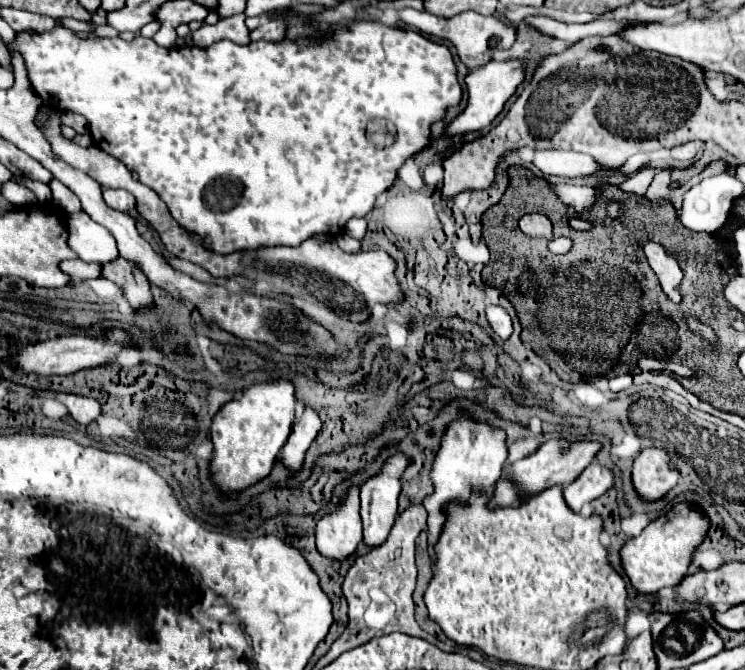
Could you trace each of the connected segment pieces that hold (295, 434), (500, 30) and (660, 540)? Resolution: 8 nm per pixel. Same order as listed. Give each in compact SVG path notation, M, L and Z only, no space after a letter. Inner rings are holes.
M304 407L302 415L298 417L298 421L292 427L292 433L286 441L286 445L282 447L282 461L284 465L296 473L302 467L304 461L304 453L310 447L310 443L314 441L314 437L318 435L322 423L318 413L312 407Z
M402 9L400 11L400 19L406 23L406 25L412 25L416 29L420 29L422 33L426 35L434 35L438 39L444 39L444 41L450 41L462 63L468 67L468 69L480 69L484 67L492 55L496 51L508 51L514 41L516 41L516 27L512 23L508 23L506 19L500 19L496 15L480 15L476 11L464 11L456 17L450 17L450 19L444 19L444 17L436 17L436 15L430 15L430 13L424 13L424 11L416 11L416 9ZM490 43L490 45L488 45Z
M686 501L676 503L666 515L650 521L638 537L622 547L624 573L640 593L656 593L662 587L672 587L688 575L694 551L708 537L708 531L710 519L698 507Z

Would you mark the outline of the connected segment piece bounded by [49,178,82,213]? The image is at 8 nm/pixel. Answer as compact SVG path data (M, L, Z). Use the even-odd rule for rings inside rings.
M53 178L49 183L49 187L51 188L53 203L65 213L80 212L82 210L78 197L60 181Z

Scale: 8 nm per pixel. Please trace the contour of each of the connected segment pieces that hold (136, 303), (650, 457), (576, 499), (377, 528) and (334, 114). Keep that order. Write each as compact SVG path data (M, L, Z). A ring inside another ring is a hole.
M116 257L114 261L104 263L102 275L122 287L124 297L128 299L128 303L134 309L152 303L150 283L148 283L146 275L140 271L140 267L136 263L128 261L124 257Z
M648 447L634 459L632 483L640 497L656 501L680 479L680 471L670 465L670 455L662 447Z
M592 463L588 469L582 471L582 475L564 487L564 499L574 509L580 511L580 507L600 495L604 495L614 485L614 473L608 467L602 467L600 463Z
M394 453L392 457L388 457L382 465L382 471L364 481L364 485L360 487L360 501L362 501L362 523L364 523L364 543L370 547L376 547L376 543L384 543L384 537L388 537L388 529L392 527L396 513L398 513L398 495L402 491L402 473L408 467L408 455L404 453Z
M354 19L350 23L338 23L334 27L330 27L332 33L328 33L324 37L322 43L314 43L314 41L306 41L304 37L298 37L298 39L282 39L282 41L254 41L254 43L248 43L248 45L236 45L232 41L218 41L206 49L202 47L172 47L172 49L166 49L166 47L160 47L154 43L154 39L146 39L146 37L134 37L132 41L124 41L120 37L92 37L92 39L82 39L76 35L76 31L68 29L68 27L62 27L62 25L56 25L54 29L50 31L44 31L44 33L36 33L36 31L20 31L16 33L14 41L10 45L6 45L10 57L12 57L12 51L18 51L24 59L24 65L26 65L26 73L28 73L28 81L30 85L34 87L34 91L38 93L38 97L42 99L42 103L46 107L56 107L56 109L62 109L62 111L72 111L72 113L80 113L82 117L86 117L88 121L88 129L90 129L90 135L94 139L94 143L98 143L100 149L108 151L110 155L116 155L116 159L120 159L130 171L136 171L138 173L138 179L152 187L162 199L164 203L168 203L168 209L172 211L172 217L188 227L188 231L196 231L198 235L204 235L204 239L208 239L208 243L212 243L212 247L216 247L216 251L224 251L224 255L228 255L228 251L244 251L248 247L262 247L262 245L300 245L304 239L312 237L312 235L318 235L318 233L330 233L330 235L338 235L346 221L352 219L352 217L364 217L366 213L370 213L370 209L374 207L374 201L376 201L376 195L384 193L392 183L394 183L394 177L398 173L398 169L402 167L402 163L410 157L414 157L416 153L420 153L422 149L430 147L430 125L436 123L436 121L442 121L444 115L446 115L446 109L452 107L452 105L460 105L462 101L462 87L458 83L458 69L456 69L456 63L454 63L454 57L450 53L450 49L442 43L434 43L430 39L426 39L422 33L418 31L408 31L408 29L398 29L398 27L388 27L388 25L382 25L378 21L370 21L370 19Z

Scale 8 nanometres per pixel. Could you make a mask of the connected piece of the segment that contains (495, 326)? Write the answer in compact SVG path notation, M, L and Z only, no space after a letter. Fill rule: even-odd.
M488 305L486 307L486 319L492 327L492 331L500 337L500 339L508 339L512 335L512 319L508 315L508 311L500 305Z

